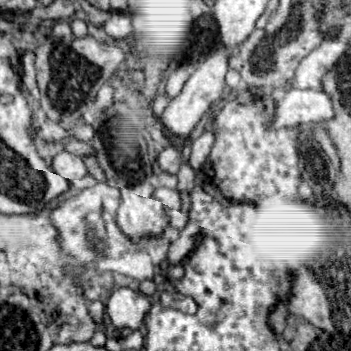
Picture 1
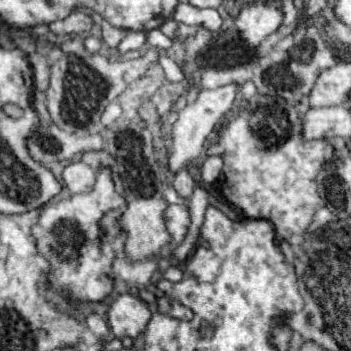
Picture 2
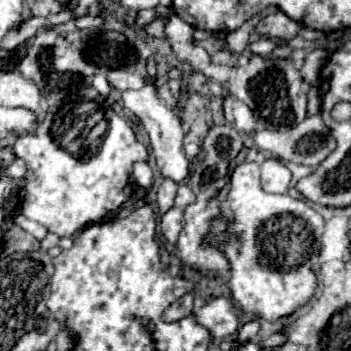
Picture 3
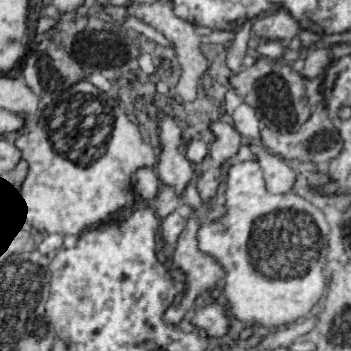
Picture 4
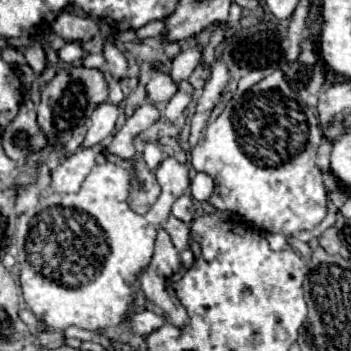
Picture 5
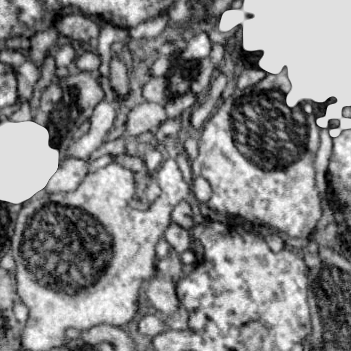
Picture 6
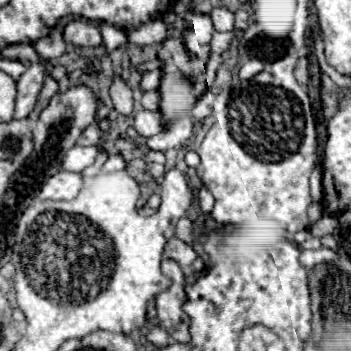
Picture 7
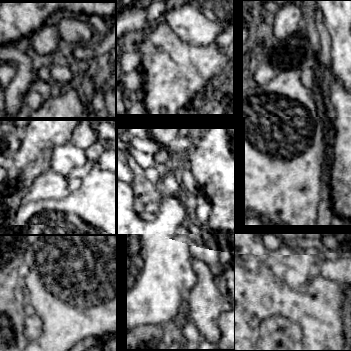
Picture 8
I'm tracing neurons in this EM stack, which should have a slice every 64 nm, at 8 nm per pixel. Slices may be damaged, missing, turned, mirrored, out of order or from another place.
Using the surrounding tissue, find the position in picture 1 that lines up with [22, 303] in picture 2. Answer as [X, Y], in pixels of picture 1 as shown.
[23, 298]

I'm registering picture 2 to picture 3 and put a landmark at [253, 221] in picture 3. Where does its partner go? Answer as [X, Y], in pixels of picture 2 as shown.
[97, 221]

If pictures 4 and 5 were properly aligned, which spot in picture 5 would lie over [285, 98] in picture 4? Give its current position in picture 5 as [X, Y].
[65, 98]

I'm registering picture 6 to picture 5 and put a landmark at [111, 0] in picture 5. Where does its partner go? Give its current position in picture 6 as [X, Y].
[111, 0]

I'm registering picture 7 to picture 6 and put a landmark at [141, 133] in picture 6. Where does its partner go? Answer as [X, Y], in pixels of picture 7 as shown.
[143, 141]

